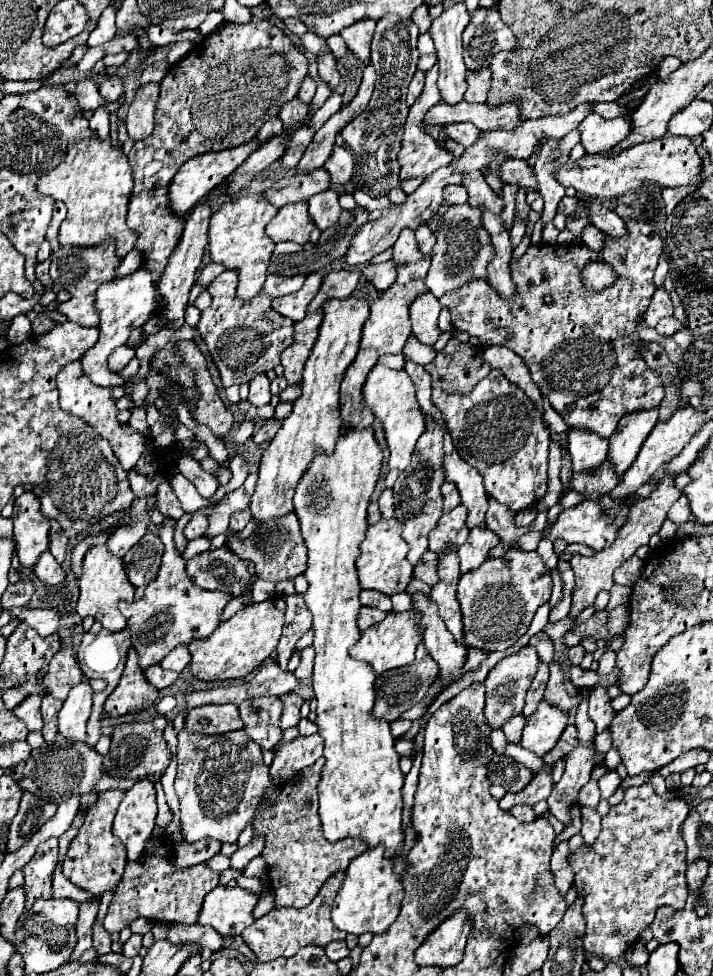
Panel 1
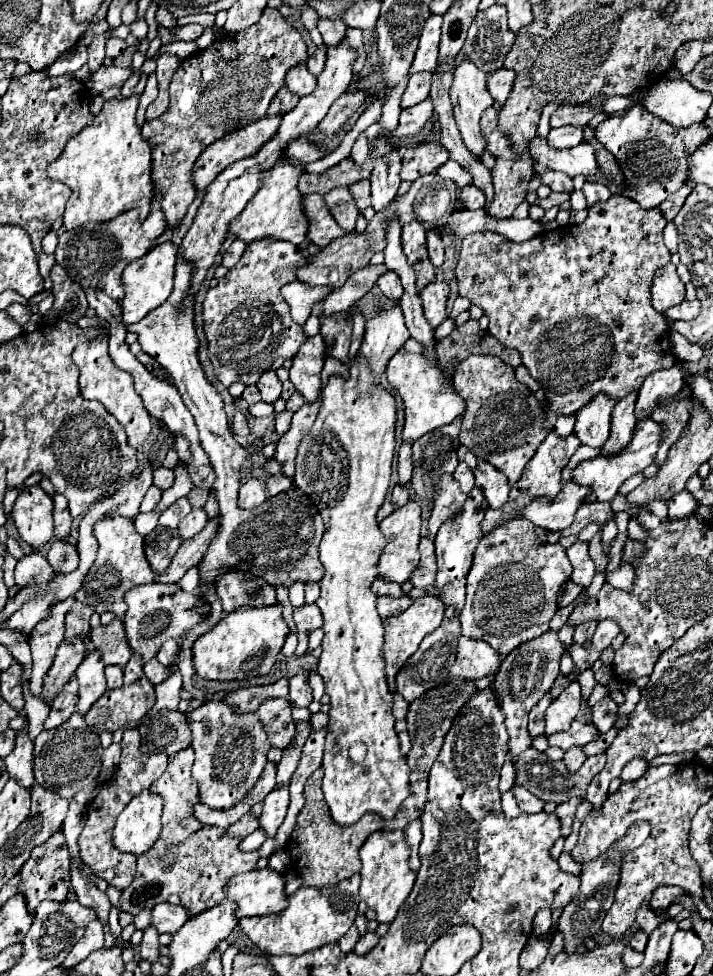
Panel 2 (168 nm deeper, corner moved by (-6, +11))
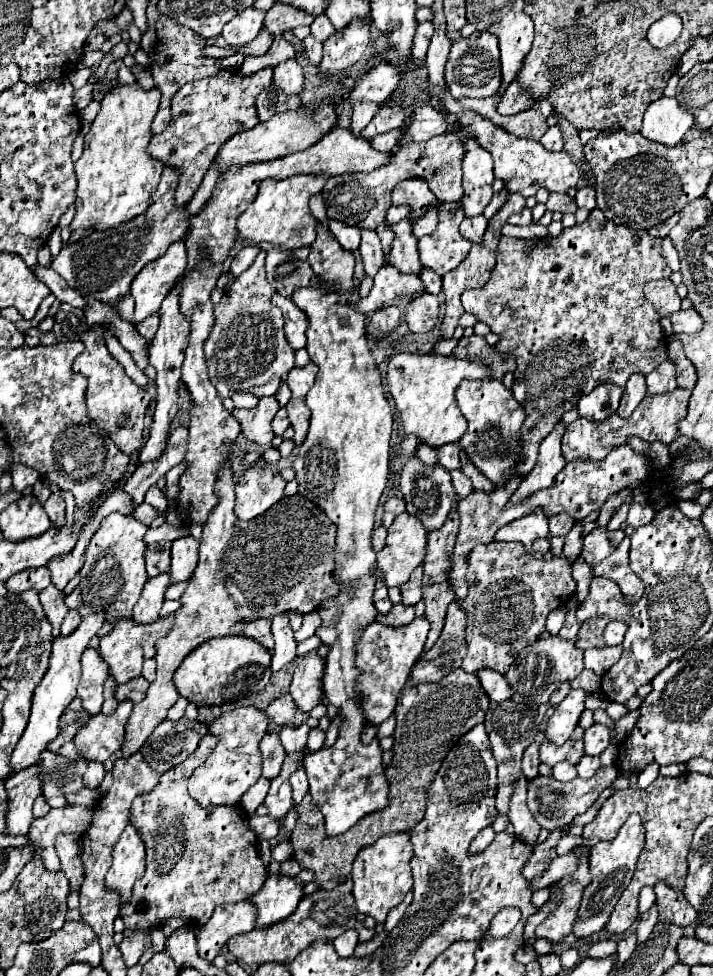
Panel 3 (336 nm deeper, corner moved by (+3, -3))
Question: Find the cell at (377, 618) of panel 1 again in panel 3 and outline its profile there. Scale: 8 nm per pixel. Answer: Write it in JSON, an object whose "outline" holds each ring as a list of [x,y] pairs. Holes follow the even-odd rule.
{"outline":[[[398,602],[390,608],[390,612],[386,612],[386,616],[378,614],[376,620],[382,624],[388,624],[388,626],[406,626],[414,620],[414,606],[406,606],[402,602]]]}

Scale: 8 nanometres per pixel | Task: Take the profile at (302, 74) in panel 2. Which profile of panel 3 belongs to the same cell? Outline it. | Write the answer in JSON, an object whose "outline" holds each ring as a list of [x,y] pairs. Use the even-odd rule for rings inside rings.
{"outline":[[[294,58],[280,62],[278,66],[274,66],[274,82],[286,94],[300,94],[302,92],[302,84],[304,84],[302,66]]]}

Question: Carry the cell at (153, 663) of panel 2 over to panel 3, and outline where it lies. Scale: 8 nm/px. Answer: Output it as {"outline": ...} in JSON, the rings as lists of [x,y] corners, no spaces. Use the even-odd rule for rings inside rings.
{"outline":[[[138,676],[138,678],[134,678],[134,680],[126,682],[126,684],[118,684],[114,688],[114,698],[118,702],[130,700],[130,702],[136,704],[136,702],[142,702],[146,698],[146,690],[148,690],[148,682],[142,676]]]}

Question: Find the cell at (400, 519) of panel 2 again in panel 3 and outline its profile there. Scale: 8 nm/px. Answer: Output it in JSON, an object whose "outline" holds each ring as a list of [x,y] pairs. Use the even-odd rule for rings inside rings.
{"outline":[[[404,512],[398,514],[394,524],[388,528],[384,550],[376,556],[378,566],[384,570],[386,586],[402,586],[408,582],[414,568],[422,566],[426,556],[428,530],[420,518]]]}

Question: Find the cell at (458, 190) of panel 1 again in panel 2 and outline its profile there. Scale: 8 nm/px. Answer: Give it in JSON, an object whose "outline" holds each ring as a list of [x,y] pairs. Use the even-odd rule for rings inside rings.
{"outline":[[[469,184],[469,186],[461,188],[461,202],[465,204],[467,210],[477,210],[477,208],[483,208],[485,196],[483,196],[483,192],[477,186]]]}

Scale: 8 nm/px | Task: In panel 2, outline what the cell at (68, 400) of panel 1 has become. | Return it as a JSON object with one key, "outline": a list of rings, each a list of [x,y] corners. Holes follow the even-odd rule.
{"outline":[[[97,336],[97,338],[77,346],[71,358],[73,358],[73,364],[79,368],[81,396],[101,402],[105,406],[105,410],[109,410],[119,420],[119,424],[127,432],[129,446],[133,446],[133,448],[143,446],[151,432],[151,418],[149,418],[149,412],[145,412],[145,408],[141,404],[141,396],[137,396],[137,392],[133,388],[133,378],[127,372],[117,370],[117,366],[109,360],[107,336]]]}

